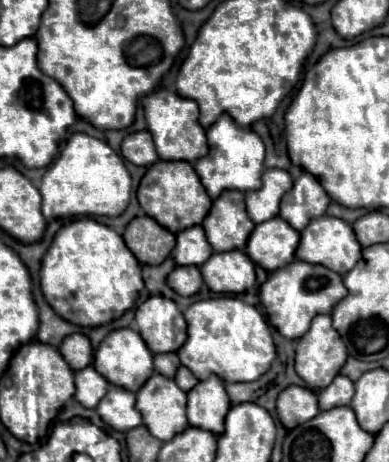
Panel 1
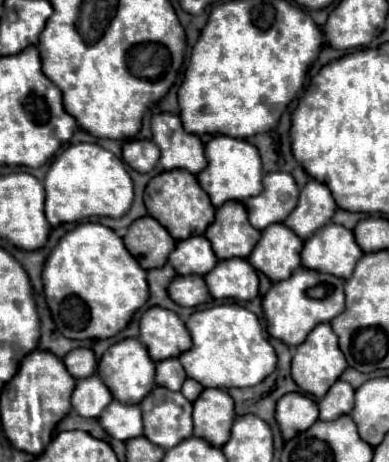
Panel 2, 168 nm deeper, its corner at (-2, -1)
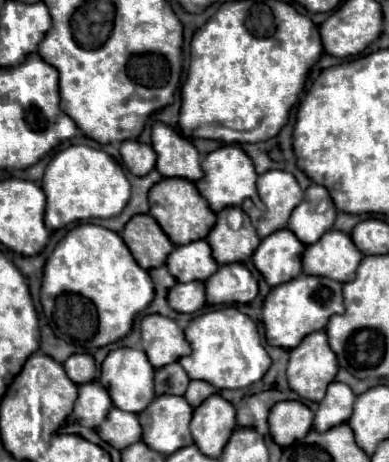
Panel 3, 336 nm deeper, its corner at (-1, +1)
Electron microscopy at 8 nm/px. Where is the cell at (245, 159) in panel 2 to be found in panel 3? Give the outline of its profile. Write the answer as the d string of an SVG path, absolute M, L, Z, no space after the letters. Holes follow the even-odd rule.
M227 145L227 147L221 147L221 149L209 153L203 159L201 167L203 167L205 175L195 185L197 185L199 193L201 193L201 197L209 203L209 207L215 213L219 213L223 207L241 205L245 199L255 199L257 197L257 189L255 189L257 173L255 173L253 161L237 145Z

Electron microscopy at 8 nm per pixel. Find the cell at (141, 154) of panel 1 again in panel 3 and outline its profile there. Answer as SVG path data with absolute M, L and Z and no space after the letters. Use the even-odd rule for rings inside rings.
M123 141L119 151L121 151L121 159L125 167L137 177L147 175L155 167L157 155L153 153L151 145L145 145L139 141Z

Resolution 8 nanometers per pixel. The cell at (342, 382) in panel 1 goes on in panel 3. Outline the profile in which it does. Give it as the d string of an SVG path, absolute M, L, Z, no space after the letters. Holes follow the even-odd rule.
M333 381L327 389L325 399L319 403L319 409L313 419L313 429L323 433L323 431L329 431L331 427L347 423L353 411L353 401L355 401L355 395L351 387L345 383Z

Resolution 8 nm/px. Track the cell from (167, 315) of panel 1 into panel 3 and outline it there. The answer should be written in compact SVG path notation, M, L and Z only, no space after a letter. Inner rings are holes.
M147 315L141 321L143 351L155 369L161 369L181 357L189 355L189 343L177 323L163 315Z

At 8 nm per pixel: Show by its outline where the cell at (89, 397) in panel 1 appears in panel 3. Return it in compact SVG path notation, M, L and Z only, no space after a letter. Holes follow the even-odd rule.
M93 381L89 385L79 385L79 397L75 401L75 411L73 411L73 415L79 419L79 425L91 429L99 427L111 407L113 403L109 399L109 393L105 393L105 387L99 381Z

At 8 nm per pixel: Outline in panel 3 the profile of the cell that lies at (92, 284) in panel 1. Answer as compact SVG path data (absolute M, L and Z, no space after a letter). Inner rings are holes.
M78 223L55 247L45 263L41 305L55 335L71 345L95 351L123 339L137 313L153 301L153 281L137 265L123 239L105 227Z

